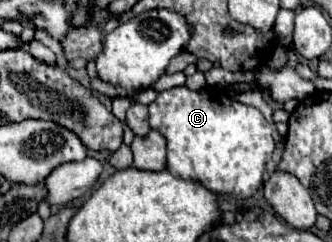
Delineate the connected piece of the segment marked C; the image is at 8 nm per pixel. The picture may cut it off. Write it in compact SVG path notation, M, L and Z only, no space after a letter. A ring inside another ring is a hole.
M183 86L159 92L157 100L149 104L149 124L167 138L167 170L177 178L199 180L221 196L253 196L263 182L261 176L265 164L271 160L271 154L275 150L275 140L271 136L273 130L263 114L251 106L233 102L229 92L219 88L203 88L195 92Z

